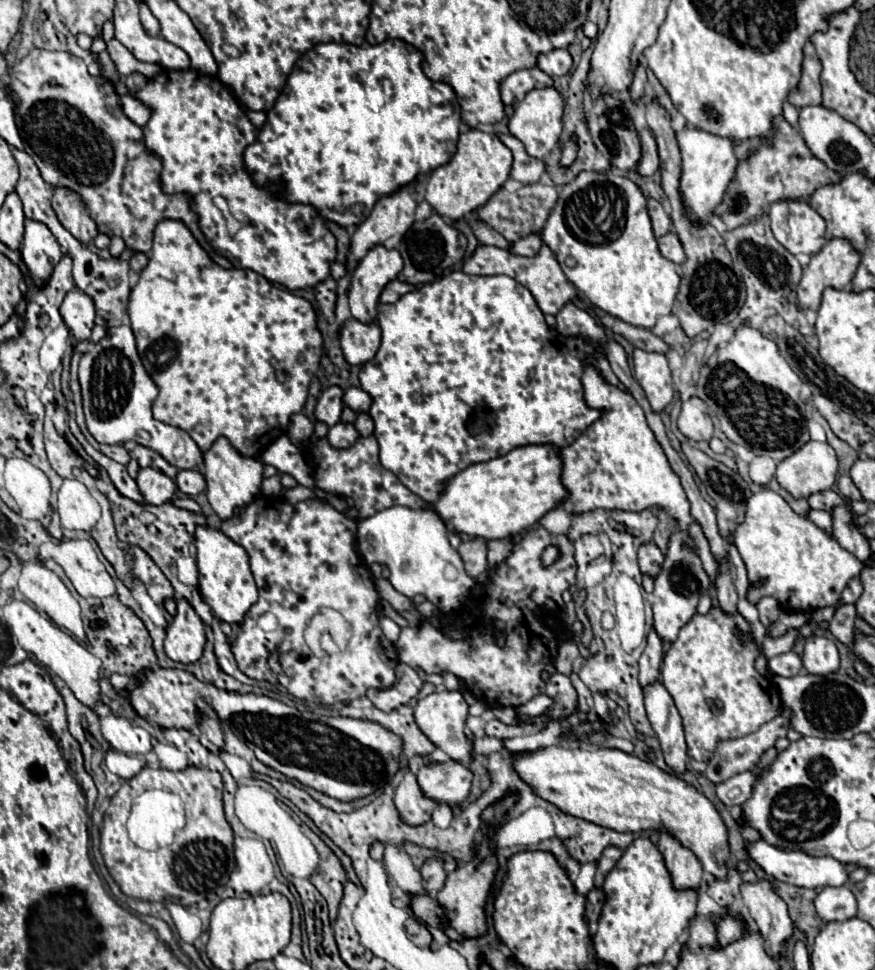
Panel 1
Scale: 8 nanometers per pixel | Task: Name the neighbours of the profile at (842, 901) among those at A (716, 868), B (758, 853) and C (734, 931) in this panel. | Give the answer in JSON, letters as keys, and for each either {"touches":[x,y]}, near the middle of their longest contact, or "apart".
{"A":"apart","B":{"touches":[834,886]},"C":"apart"}

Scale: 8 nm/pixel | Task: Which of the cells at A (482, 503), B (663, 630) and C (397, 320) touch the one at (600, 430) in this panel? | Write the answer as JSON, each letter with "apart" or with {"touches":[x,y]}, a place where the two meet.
{"A":{"touches":[561,477]},"B":{"touches":[697,552]},"C":{"touches":[587,405]}}

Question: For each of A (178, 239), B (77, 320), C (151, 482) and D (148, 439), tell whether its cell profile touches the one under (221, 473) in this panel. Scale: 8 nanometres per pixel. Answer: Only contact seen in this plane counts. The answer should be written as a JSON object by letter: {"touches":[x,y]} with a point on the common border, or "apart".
{"A":{"touches":[232,444]},"B":"apart","C":"apart","D":{"touches":[201,460]}}

